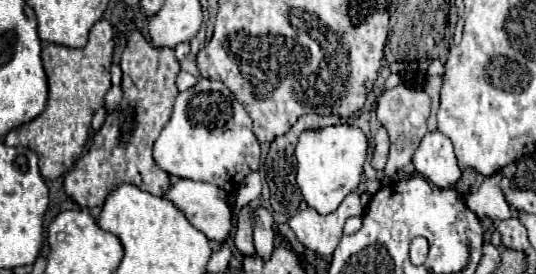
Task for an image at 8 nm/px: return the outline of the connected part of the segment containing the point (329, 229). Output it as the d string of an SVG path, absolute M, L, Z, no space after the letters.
M352 191L334 213L318 215L314 209L298 211L288 225L296 233L296 239L318 257L330 257L342 237L344 221L362 213L360 191Z

